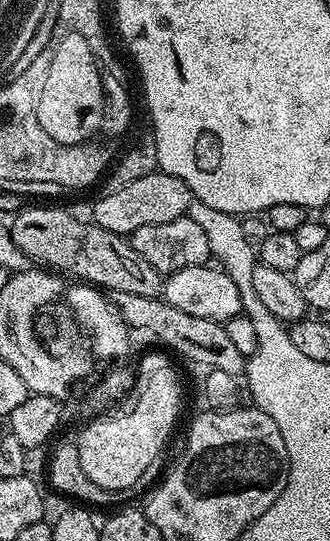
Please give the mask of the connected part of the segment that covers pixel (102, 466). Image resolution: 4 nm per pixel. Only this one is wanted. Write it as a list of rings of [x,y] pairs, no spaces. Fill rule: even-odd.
[[[167,352],[148,353],[138,368],[138,396],[129,413],[91,418],[75,442],[82,471],[98,487],[125,491],[156,461],[164,449],[164,440],[172,433],[172,424],[180,417],[180,377],[172,370],[173,358]]]

